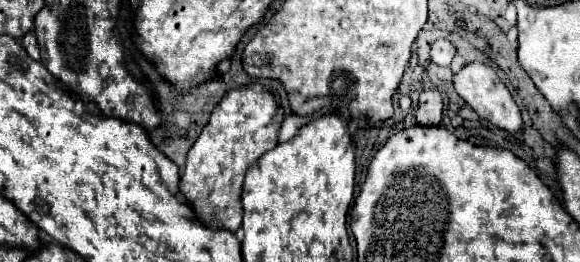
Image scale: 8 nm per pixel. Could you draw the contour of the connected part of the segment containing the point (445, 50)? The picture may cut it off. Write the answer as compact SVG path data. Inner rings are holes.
M439 38L431 48L431 62L439 64L439 66L449 66L455 52L457 52L457 48L453 42L449 42L447 38Z

